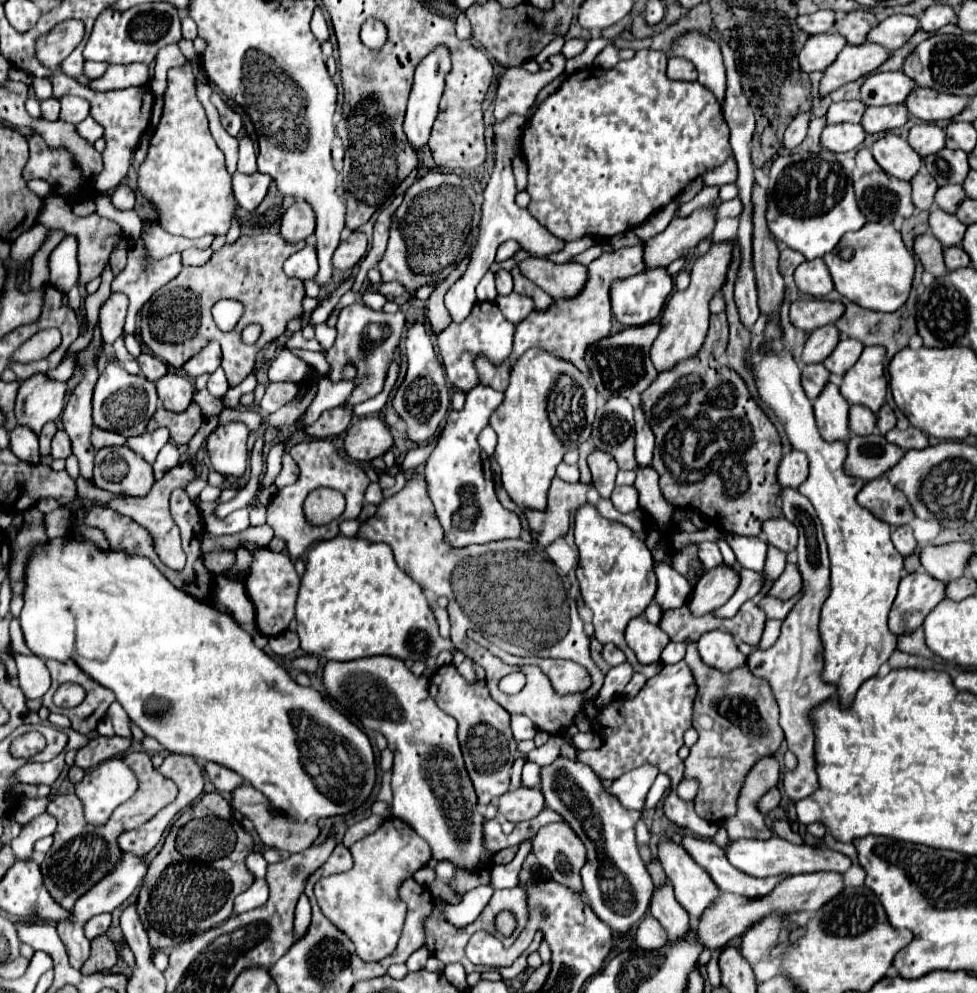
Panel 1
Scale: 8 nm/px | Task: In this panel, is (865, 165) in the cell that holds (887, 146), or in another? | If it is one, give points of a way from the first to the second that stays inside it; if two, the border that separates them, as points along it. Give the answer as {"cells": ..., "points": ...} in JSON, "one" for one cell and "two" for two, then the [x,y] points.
{"cells":"two","points":[[870,150],[873,153],[875,162],[887,174],[895,176],[899,180],[910,181]]}

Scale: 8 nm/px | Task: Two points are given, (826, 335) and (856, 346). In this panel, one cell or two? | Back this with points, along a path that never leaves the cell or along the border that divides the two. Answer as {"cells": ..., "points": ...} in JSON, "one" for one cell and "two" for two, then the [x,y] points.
{"cells":"two","points":[[823,363],[825,358],[828,358],[829,354],[837,347],[842,337]]}

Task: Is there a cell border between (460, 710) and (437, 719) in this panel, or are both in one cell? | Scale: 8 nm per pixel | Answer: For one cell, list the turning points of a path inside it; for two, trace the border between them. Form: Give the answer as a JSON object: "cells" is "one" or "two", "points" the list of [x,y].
{"cells":"two","points":[[433,698],[443,712],[453,716],[457,721],[458,741],[465,768],[473,783],[474,791]]}

